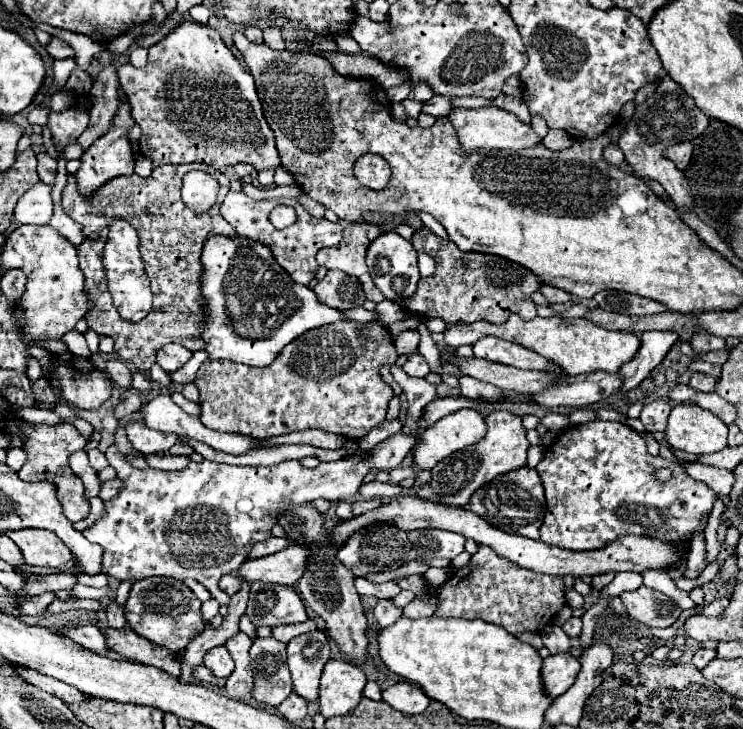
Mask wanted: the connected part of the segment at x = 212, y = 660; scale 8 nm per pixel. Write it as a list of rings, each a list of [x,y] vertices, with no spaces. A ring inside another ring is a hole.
[[[217,646],[217,648],[211,648],[205,658],[203,658],[203,664],[211,670],[213,676],[217,678],[229,678],[229,674],[233,672],[235,668],[235,662],[231,658],[231,654],[227,652],[225,646]]]

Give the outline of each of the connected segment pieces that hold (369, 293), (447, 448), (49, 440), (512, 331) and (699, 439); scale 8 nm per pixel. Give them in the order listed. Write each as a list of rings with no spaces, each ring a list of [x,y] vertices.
[[[347,224],[343,230],[343,240],[337,246],[319,250],[317,262],[319,266],[325,266],[329,270],[337,268],[351,276],[357,276],[367,300],[373,300],[373,280],[365,264],[365,250],[379,234],[381,230],[373,224]]]
[[[459,410],[441,418],[435,426],[427,428],[413,452],[413,462],[421,470],[433,470],[437,462],[449,454],[479,442],[487,432],[483,414],[477,410]]]
[[[5,418],[3,420],[3,428],[5,432],[13,432],[13,434],[21,434],[25,438],[25,452],[27,452],[27,462],[25,466],[17,472],[21,480],[25,482],[39,482],[39,480],[47,480],[57,488],[59,494],[59,504],[63,506],[63,514],[65,518],[69,518],[71,522],[79,522],[83,518],[87,518],[89,514],[89,502],[85,498],[85,488],[81,478],[77,478],[67,460],[69,454],[75,450],[85,448],[87,438],[81,436],[77,432],[75,426],[71,424],[59,424],[59,426],[47,426],[47,424],[29,424],[17,418]]]
[[[511,314],[505,324],[489,324],[489,322],[453,324],[445,330],[445,344],[449,348],[457,348],[461,344],[473,344],[477,338],[483,338],[483,336],[497,336],[497,338],[521,344],[529,350],[535,350],[547,360],[559,364],[571,376],[595,372],[595,370],[617,372],[625,362],[629,362],[637,354],[641,346],[639,338],[633,332],[605,330],[585,318],[559,318],[559,316],[539,318],[535,316],[533,320],[523,320],[517,314]]]
[[[677,404],[671,408],[665,436],[673,450],[711,454],[727,446],[727,424],[695,404]]]

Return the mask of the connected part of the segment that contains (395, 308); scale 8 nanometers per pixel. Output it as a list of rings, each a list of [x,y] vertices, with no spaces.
[[[383,300],[381,304],[377,304],[377,320],[381,320],[383,324],[393,324],[397,320],[403,318],[403,310],[397,302],[393,300]]]

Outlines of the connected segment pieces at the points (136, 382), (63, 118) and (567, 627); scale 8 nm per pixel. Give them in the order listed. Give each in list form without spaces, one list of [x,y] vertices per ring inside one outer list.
[[[135,372],[133,374],[133,388],[135,390],[139,390],[141,394],[151,394],[151,390],[153,390],[153,386],[151,386],[151,380],[147,378],[147,376],[143,376],[141,372]]]
[[[69,108],[63,112],[51,112],[49,114],[49,130],[53,134],[55,140],[59,140],[59,144],[65,148],[67,142],[77,140],[85,128],[89,124],[89,112],[87,110],[77,110],[77,108]]]
[[[571,616],[567,622],[563,622],[563,630],[567,636],[571,638],[577,638],[581,634],[581,618],[577,616]]]

